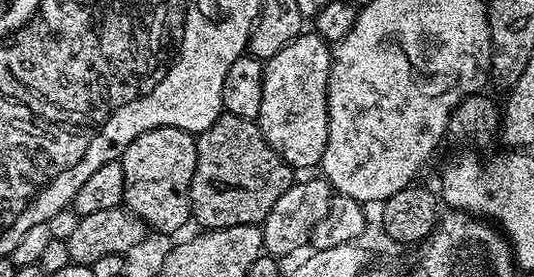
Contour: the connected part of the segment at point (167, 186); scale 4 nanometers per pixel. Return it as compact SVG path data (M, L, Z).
M159 127L149 129L125 148L119 160L123 167L124 208L128 209L138 221L150 230L158 229L161 233L173 233L181 229L191 217L189 196L191 195L191 179L195 175L195 159L197 158L197 142L194 134L183 131L179 127Z

